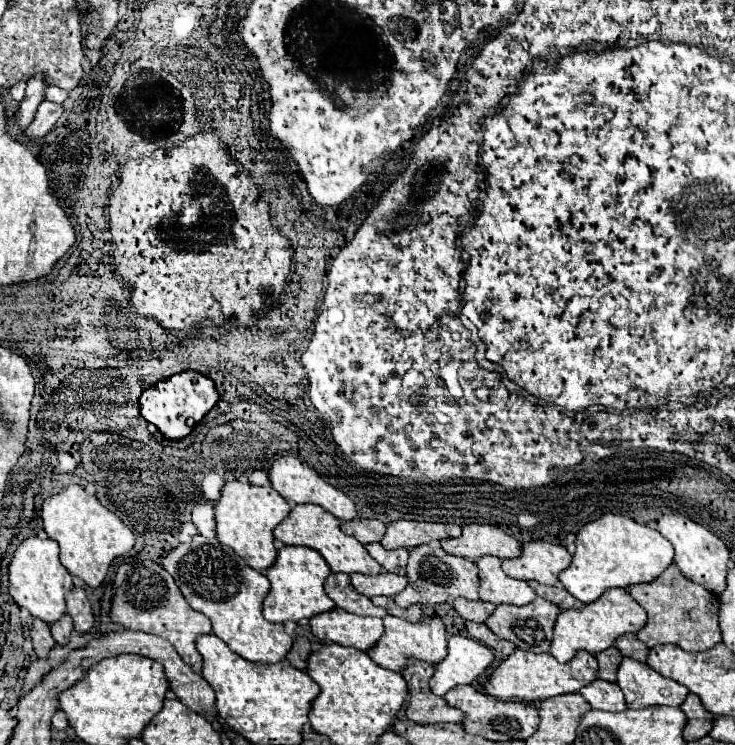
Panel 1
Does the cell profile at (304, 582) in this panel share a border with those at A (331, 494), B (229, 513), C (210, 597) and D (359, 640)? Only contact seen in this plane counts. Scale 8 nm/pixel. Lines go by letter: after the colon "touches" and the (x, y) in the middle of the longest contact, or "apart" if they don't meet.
A: apart
B: touches (274, 560)
C: touches (264, 600)
D: touches (322, 613)

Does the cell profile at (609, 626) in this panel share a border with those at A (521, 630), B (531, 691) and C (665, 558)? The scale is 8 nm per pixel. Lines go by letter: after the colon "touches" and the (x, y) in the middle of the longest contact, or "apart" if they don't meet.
A: touches (552, 631)
B: touches (572, 658)
C: touches (604, 592)

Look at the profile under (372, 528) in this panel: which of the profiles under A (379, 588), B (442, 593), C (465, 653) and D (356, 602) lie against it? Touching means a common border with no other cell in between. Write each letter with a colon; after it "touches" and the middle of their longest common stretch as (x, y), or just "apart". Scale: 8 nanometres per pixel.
A: apart
B: apart
C: apart
D: apart

